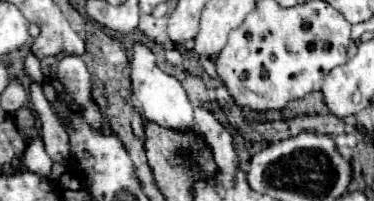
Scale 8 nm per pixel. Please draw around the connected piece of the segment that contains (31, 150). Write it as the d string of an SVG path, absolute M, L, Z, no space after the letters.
M36 138L34 142L28 144L28 148L26 148L26 152L24 152L24 166L26 166L30 172L38 174L38 176L48 176L48 174L50 174L52 160L50 160L50 156L46 154L44 144L42 144L40 138Z

